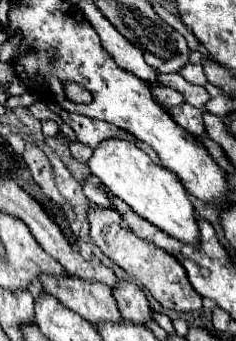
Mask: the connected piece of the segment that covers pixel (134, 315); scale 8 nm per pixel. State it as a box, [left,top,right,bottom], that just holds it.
[112,279,152,325]

